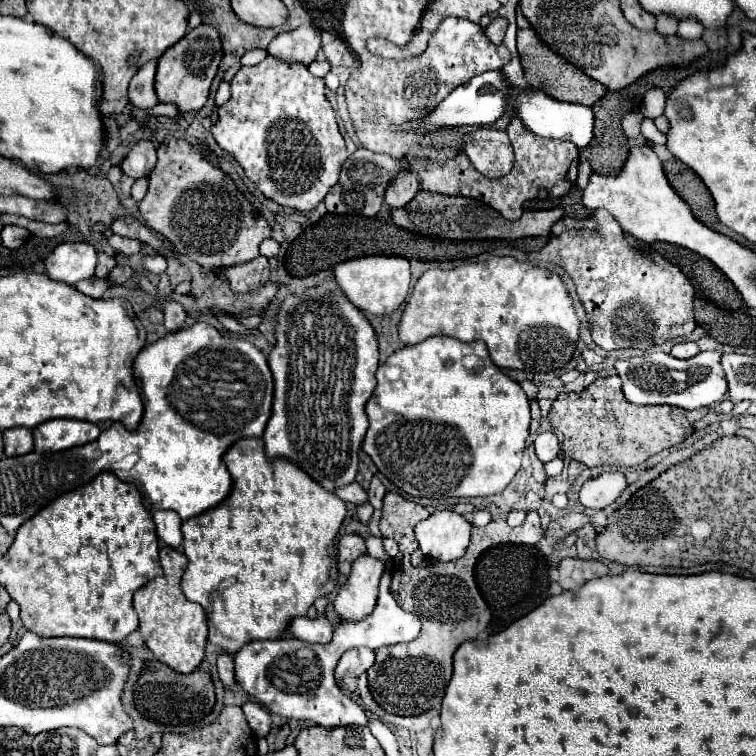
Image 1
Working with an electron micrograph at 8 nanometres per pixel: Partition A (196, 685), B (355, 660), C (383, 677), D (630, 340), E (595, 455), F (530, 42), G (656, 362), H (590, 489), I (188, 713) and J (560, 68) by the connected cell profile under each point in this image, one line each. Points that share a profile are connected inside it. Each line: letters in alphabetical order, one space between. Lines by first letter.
A I
B
C
D
E
F J
G
H

